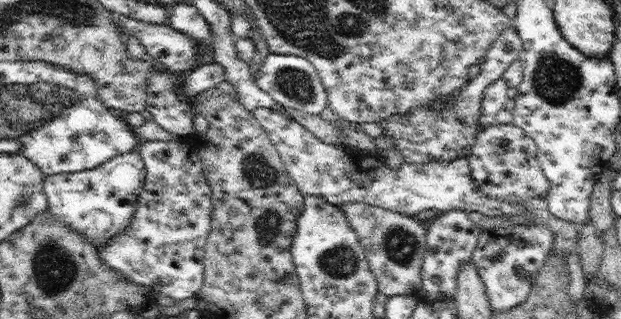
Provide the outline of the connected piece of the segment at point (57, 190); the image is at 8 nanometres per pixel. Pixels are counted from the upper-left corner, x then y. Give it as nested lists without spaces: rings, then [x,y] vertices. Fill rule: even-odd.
[[[131,151],[116,155],[97,168],[87,171],[47,175],[44,177],[43,191],[51,214],[57,220],[69,224],[77,234],[83,234],[99,249],[109,242],[109,238],[125,232],[131,224],[145,177],[141,156],[136,151]]]

